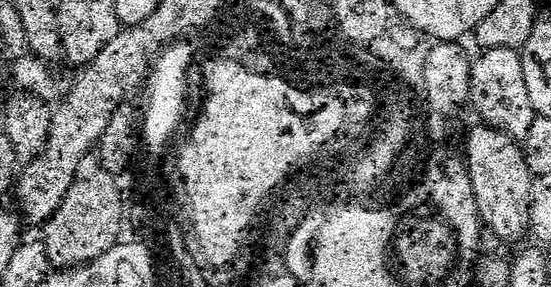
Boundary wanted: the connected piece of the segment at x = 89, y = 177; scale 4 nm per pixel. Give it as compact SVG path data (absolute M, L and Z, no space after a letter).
M95 153L92 157L79 160L75 178L68 188L67 195L60 202L59 209L52 214L48 222L44 223L41 240L45 243L52 267L68 269L85 265L117 245L122 237L122 233L117 231L117 226L119 226L117 194Z

